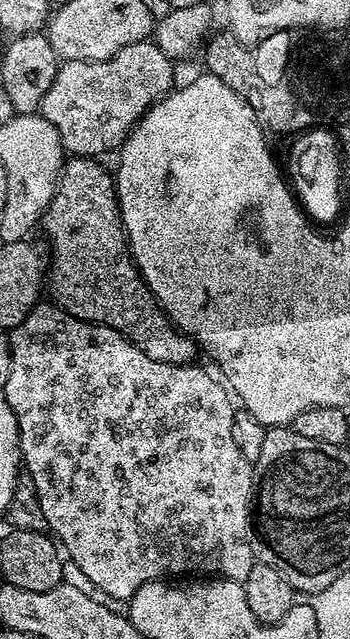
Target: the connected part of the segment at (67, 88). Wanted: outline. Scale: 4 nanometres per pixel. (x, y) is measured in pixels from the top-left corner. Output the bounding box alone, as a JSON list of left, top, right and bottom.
[39,41,174,157]

